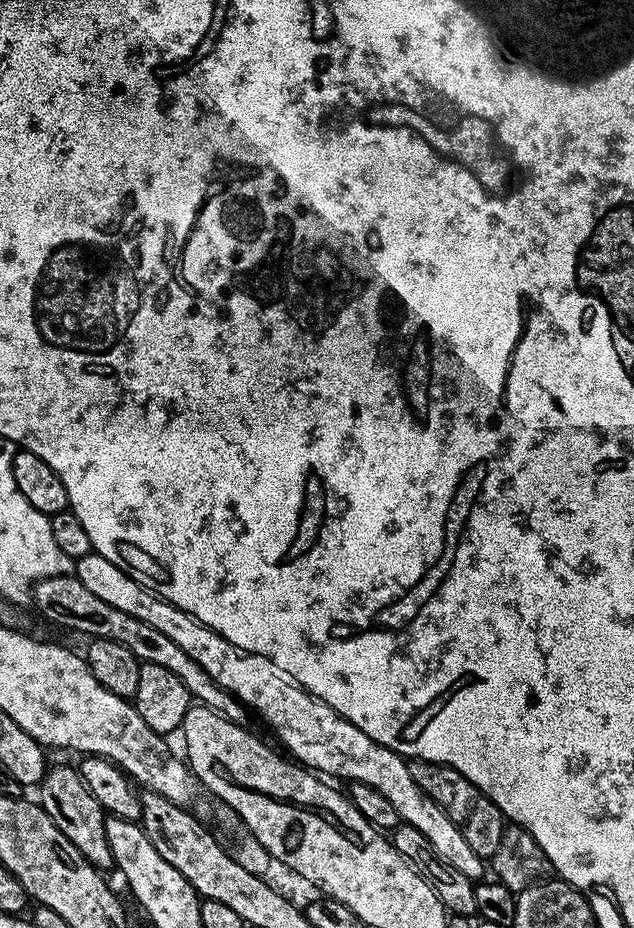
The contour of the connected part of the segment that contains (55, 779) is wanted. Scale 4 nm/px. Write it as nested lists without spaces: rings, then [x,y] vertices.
[[[53,763],[44,773],[38,791],[40,807],[44,809],[50,822],[54,822],[54,826],[58,826],[58,830],[62,830],[62,834],[66,834],[66,838],[70,838],[70,842],[78,846],[82,858],[86,858],[98,869],[111,869],[113,862],[110,842],[106,840],[106,813],[102,806],[98,806],[98,798],[94,798],[94,794],[86,790],[86,782],[82,782],[79,771],[73,765],[71,768],[68,764]]]

